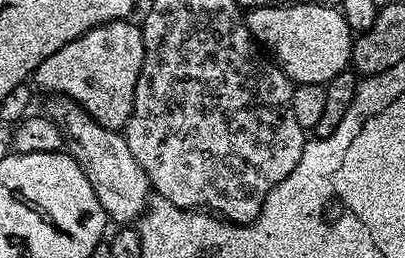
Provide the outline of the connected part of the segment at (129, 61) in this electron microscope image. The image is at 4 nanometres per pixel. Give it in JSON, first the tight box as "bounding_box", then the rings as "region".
{"bounding_box":[34,20,144,131],"region":[[[132,20],[104,22],[67,42],[54,56],[42,60],[34,75],[37,87],[74,100],[95,122],[123,131],[134,108],[134,88],[144,59],[144,32]]]}

